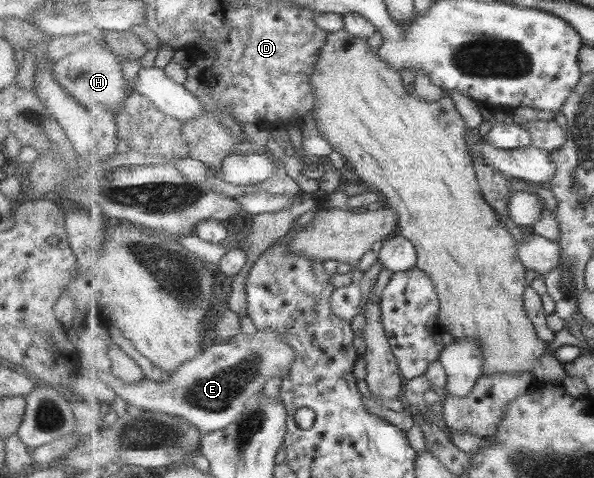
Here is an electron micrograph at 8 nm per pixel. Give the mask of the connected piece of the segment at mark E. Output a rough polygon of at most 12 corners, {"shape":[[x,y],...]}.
{"shape":[[279,332],[209,345],[166,381],[117,379],[123,406],[225,430],[297,350]]}

